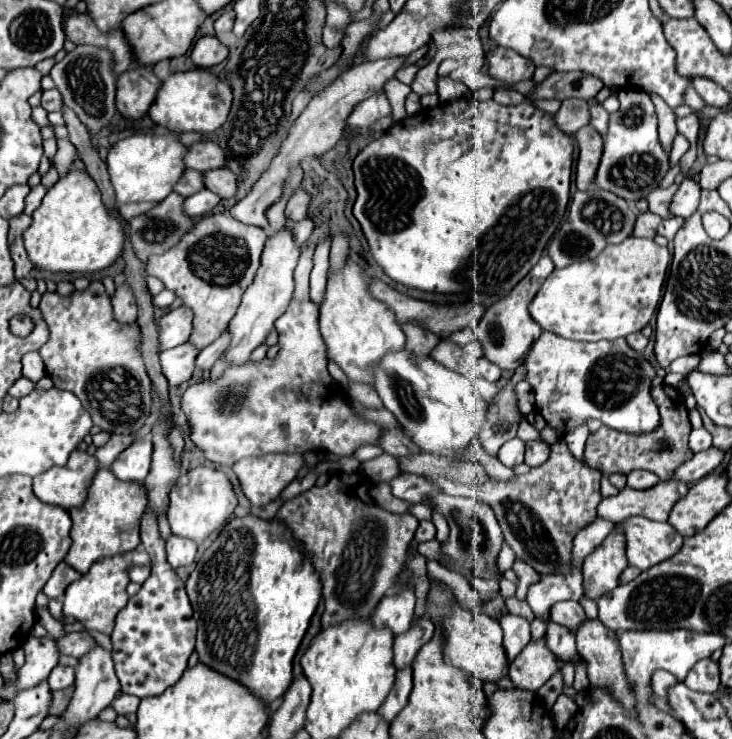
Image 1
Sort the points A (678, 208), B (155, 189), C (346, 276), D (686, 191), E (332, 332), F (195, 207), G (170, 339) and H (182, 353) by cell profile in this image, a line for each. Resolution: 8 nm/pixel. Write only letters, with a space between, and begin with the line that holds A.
A D
B
C E
F
G
H

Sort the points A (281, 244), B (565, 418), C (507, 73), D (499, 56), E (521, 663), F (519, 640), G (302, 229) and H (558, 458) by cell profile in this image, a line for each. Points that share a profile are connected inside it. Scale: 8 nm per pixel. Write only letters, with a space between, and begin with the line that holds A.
A
B
C D
E
F
G
H

